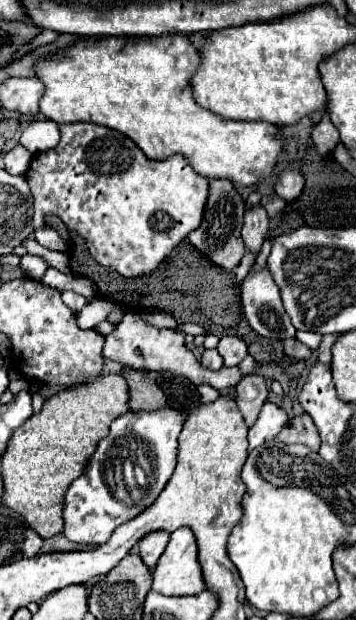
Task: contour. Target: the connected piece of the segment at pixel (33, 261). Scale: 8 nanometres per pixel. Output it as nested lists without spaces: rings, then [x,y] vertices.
[[[26,254],[21,257],[19,266],[32,279],[39,280],[48,269],[49,264],[39,256]]]

